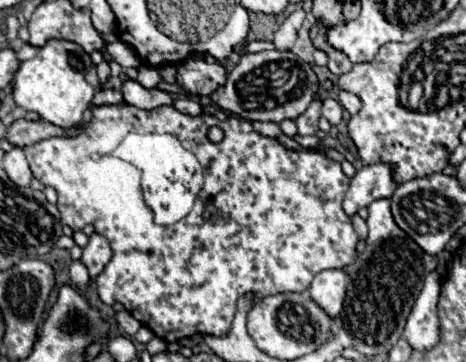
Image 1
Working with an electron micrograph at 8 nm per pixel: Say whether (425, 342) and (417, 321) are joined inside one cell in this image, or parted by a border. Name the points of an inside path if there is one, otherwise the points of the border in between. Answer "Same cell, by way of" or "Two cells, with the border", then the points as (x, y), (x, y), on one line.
Same cell, by way of (417, 333)

